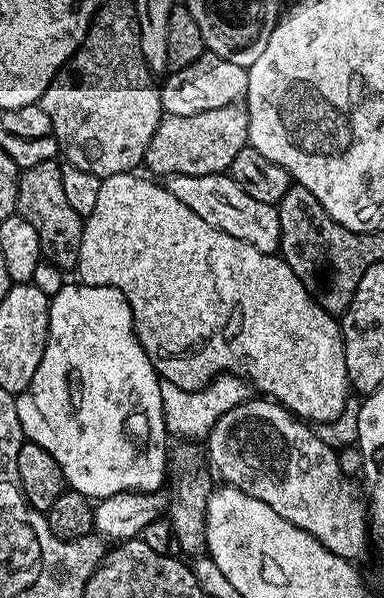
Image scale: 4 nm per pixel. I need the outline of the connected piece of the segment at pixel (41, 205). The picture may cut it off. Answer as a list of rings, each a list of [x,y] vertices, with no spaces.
[[[55,159],[41,161],[37,165],[20,170],[17,213],[25,221],[29,221],[33,229],[37,229],[39,253],[46,262],[64,269],[78,268],[85,219],[77,213],[77,209],[69,205],[65,188],[61,185],[61,166]]]

